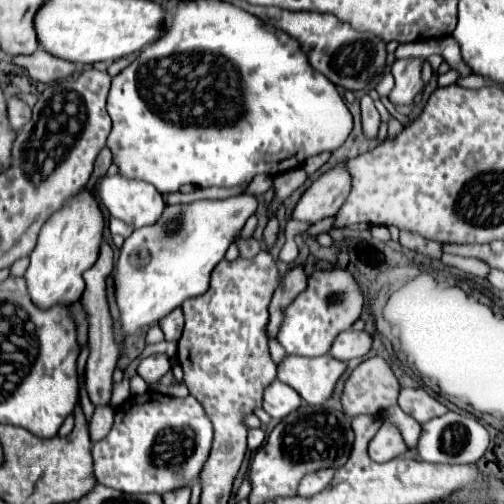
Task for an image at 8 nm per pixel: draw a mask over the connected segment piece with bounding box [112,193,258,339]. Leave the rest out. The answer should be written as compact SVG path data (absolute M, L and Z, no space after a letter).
M246 193L228 199L214 199L214 201L208 199L208 201L192 201L186 205L166 205L164 215L154 225L136 229L124 241L120 249L120 257L116 261L116 269L112 273L114 299L120 313L118 321L124 339L138 335L144 327L152 327L152 323L164 319L172 309L180 307L186 299L206 293L210 285L212 269L224 259L224 253L230 247L232 237L236 237L236 233L242 231L244 223L256 211L256 207L258 207L256 197Z

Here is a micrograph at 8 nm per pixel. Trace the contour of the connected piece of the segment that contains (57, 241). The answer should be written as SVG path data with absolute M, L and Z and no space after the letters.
M82 191L80 197L68 201L68 205L60 209L60 213L54 213L44 223L38 243L30 255L30 267L24 273L28 295L38 309L50 309L54 305L72 305L80 299L80 293L84 291L82 273L96 263L102 229L102 213L88 191Z

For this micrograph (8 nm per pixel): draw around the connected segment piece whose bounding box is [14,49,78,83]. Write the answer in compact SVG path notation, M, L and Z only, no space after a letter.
M38 49L32 55L14 57L14 61L16 61L16 65L28 69L30 77L34 81L40 81L40 83L54 83L54 81L66 79L66 77L70 77L70 75L74 75L78 71L76 63L54 57L44 49Z

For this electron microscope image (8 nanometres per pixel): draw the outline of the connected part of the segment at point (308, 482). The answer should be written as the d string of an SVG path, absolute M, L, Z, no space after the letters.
M322 469L320 473L310 473L308 477L302 479L300 489L298 489L298 495L300 497L314 497L316 493L324 491L330 485L332 477L334 477L334 471L332 469Z

